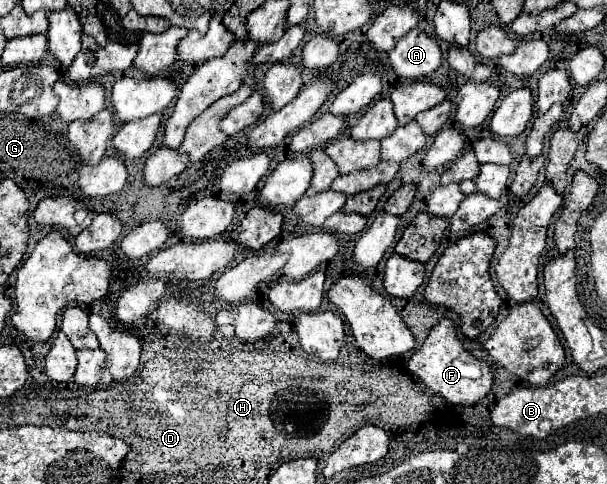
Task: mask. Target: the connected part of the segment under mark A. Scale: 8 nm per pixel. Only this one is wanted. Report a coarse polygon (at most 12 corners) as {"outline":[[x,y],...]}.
{"outline":[[420,28],[398,40],[390,64],[418,80],[442,64],[438,40]]}

